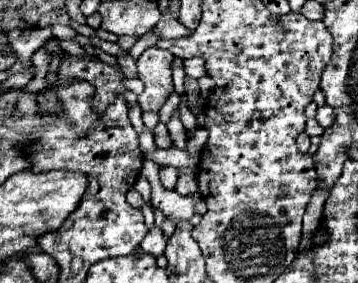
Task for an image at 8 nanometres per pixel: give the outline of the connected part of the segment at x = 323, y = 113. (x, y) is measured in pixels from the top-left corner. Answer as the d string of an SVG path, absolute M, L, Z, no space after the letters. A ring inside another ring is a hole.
M323 105L323 107L317 109L317 115L315 117L317 117L317 123L325 129L325 127L329 127L333 123L335 113L333 113L333 109L329 109L329 105Z

